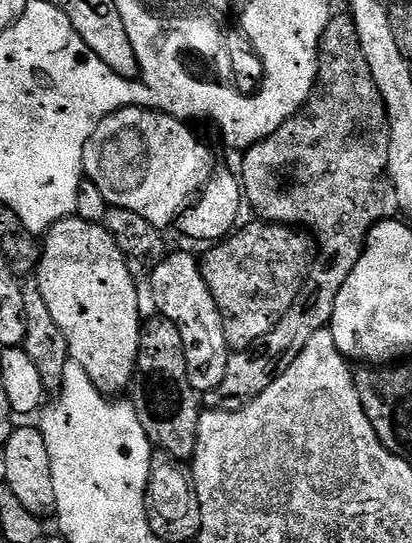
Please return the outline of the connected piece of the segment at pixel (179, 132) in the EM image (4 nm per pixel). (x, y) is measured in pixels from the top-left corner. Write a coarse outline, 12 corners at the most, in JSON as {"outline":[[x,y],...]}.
{"outline":[[118,109],[85,143],[108,206],[167,231],[217,169],[167,111]]}

